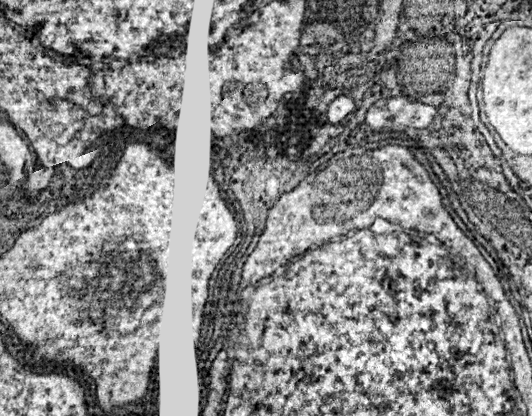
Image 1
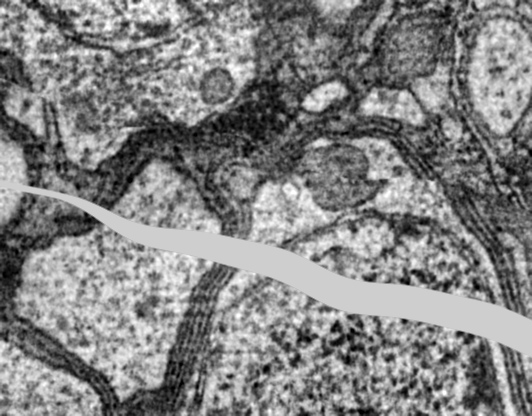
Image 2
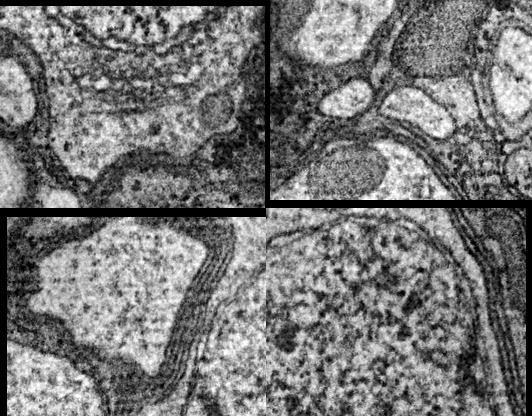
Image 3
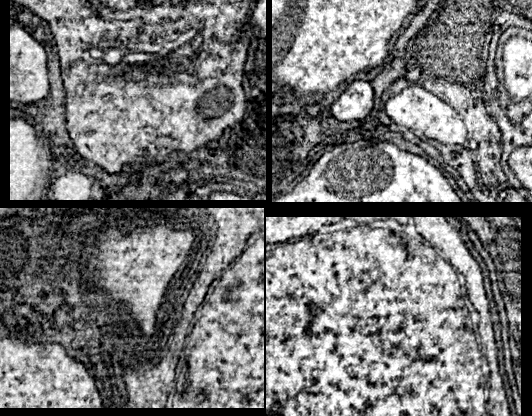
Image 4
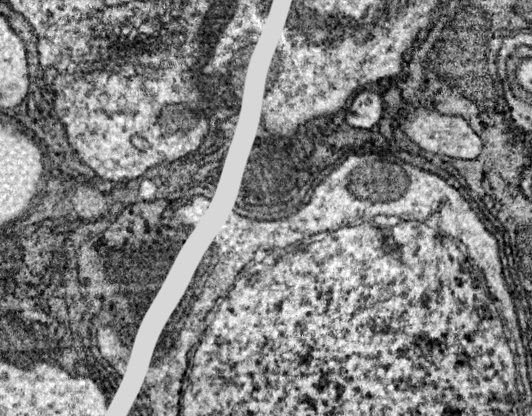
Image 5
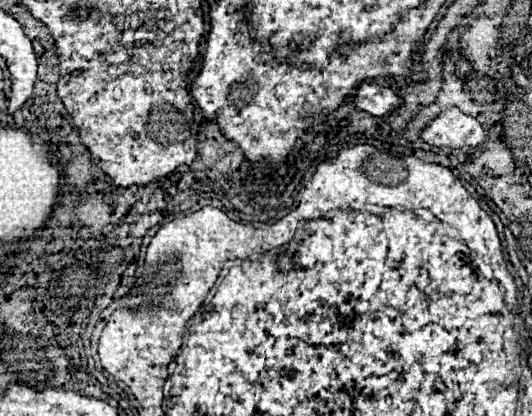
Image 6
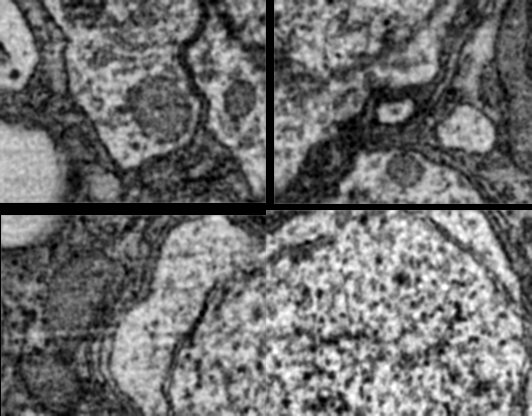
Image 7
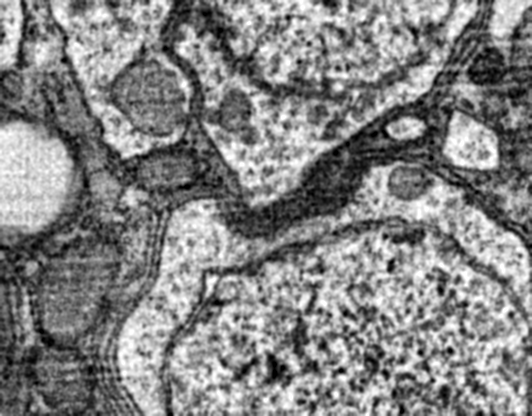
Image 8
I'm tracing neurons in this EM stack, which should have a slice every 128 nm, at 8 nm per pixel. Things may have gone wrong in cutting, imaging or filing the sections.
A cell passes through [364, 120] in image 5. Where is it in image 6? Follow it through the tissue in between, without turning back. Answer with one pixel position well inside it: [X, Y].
[378, 100]

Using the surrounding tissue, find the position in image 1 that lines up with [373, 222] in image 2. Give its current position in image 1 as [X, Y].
[375, 230]

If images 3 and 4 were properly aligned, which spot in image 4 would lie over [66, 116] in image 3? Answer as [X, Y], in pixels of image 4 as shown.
[77, 101]

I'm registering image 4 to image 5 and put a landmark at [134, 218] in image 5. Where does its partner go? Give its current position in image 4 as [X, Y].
[140, 212]

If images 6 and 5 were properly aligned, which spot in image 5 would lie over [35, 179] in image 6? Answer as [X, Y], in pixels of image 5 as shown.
[33, 169]

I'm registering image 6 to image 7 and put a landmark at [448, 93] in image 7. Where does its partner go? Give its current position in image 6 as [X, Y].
[444, 97]

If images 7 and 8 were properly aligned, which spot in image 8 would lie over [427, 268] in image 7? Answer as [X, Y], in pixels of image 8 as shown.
[429, 273]

